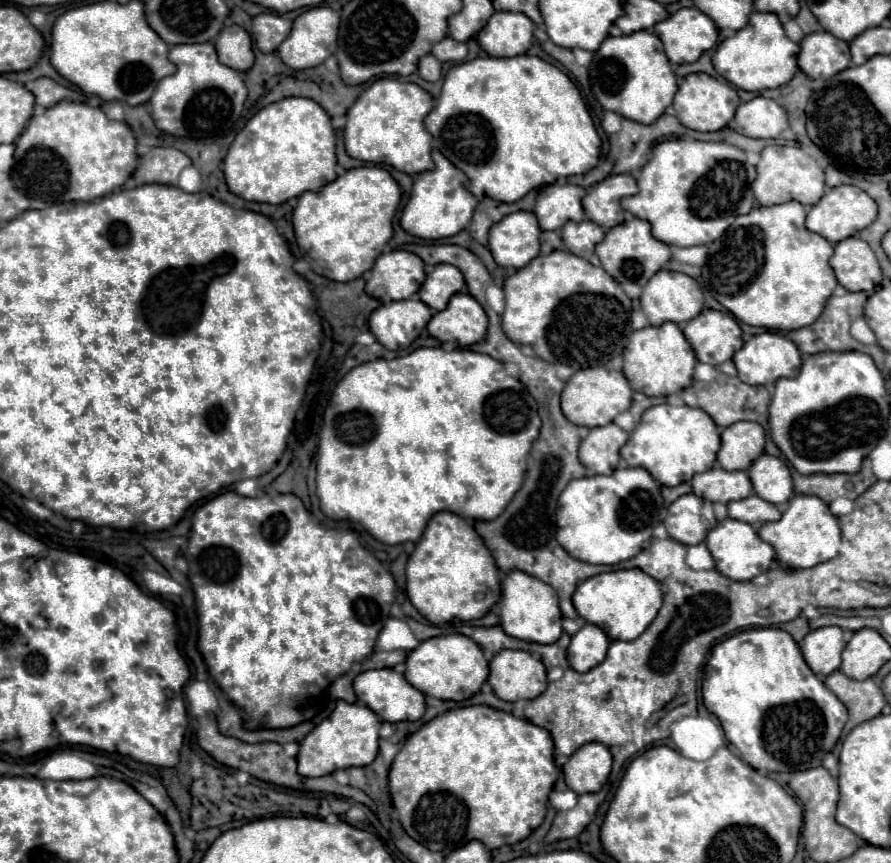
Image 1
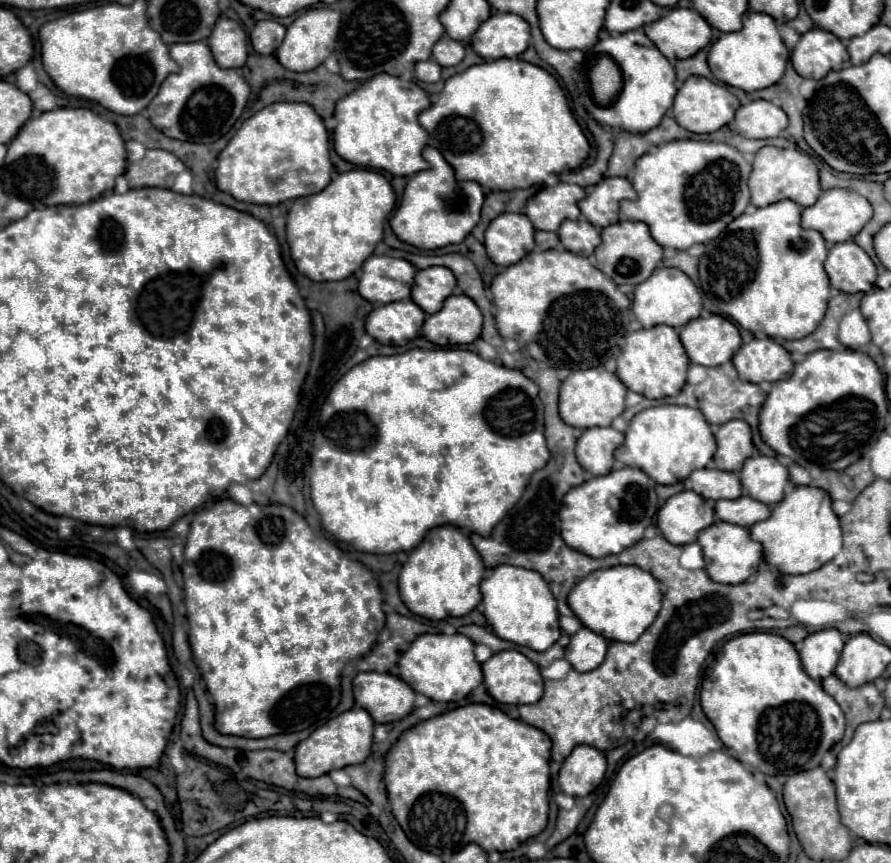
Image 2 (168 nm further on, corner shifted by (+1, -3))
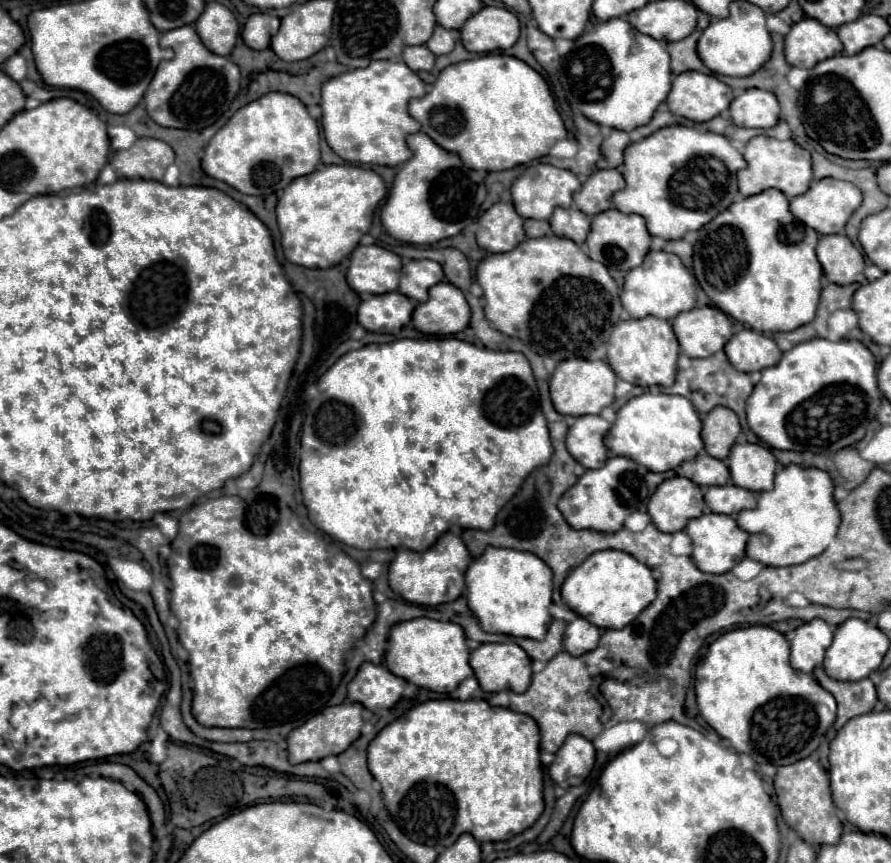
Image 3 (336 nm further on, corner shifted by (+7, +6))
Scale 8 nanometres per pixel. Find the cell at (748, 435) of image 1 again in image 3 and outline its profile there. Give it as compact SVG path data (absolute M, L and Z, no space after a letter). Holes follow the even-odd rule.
M715 407L703 421L703 443L711 457L727 459L737 435L741 433L739 417L727 407Z

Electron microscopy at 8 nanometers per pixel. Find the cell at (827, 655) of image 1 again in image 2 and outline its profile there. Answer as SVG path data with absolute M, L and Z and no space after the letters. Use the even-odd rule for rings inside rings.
M825 628L809 634L803 640L803 648L799 652L803 670L813 680L823 680L833 674L839 654L843 650L843 634L835 628Z

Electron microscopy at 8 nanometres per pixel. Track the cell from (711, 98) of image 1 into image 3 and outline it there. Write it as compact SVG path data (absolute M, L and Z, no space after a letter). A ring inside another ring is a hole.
M685 71L675 75L667 105L673 115L703 123L725 111L733 99L733 89L717 77L699 71Z

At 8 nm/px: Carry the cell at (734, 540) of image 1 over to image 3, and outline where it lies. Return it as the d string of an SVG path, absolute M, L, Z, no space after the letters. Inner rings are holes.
M705 513L705 515L689 521L689 525L685 527L685 533L693 541L691 559L705 573L727 573L745 557L745 547L747 547L749 533L739 529L737 521L733 517L729 517L729 515Z

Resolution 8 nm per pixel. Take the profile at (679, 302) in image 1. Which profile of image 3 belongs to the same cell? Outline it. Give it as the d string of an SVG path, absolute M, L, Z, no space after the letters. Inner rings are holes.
M649 251L643 265L627 273L621 303L633 319L641 319L647 315L673 319L679 313L691 311L695 307L695 279L677 255L665 251Z

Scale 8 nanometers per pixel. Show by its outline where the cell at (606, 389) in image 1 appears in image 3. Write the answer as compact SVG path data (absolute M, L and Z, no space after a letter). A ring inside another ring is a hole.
M567 359L561 361L551 377L551 401L561 415L599 415L603 407L609 407L615 399L617 375L609 369L607 361Z

